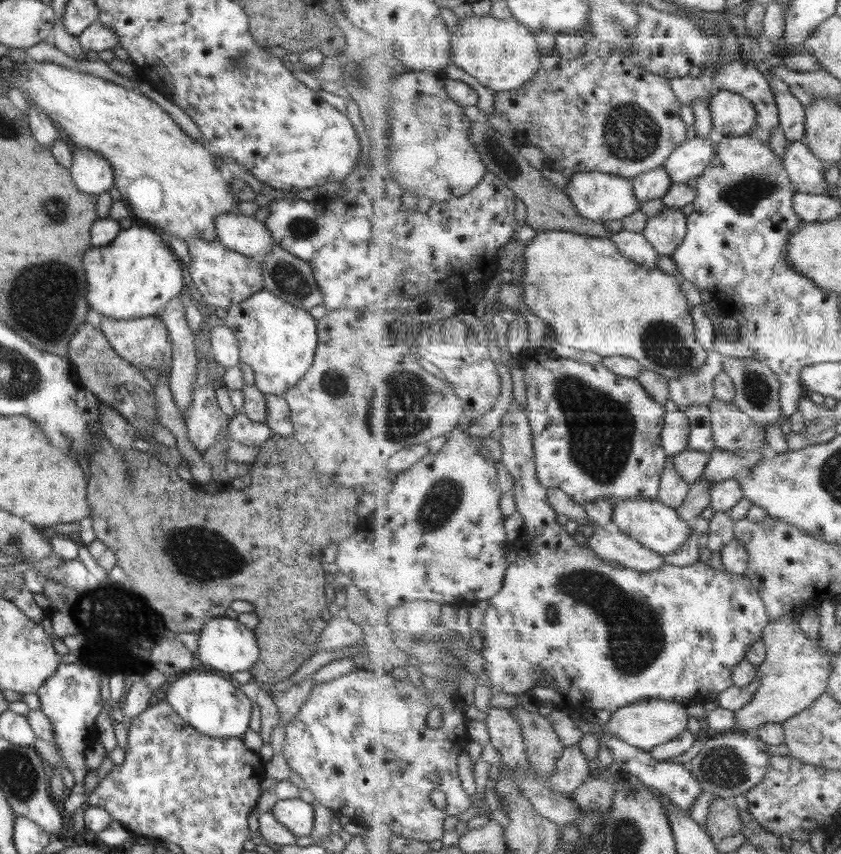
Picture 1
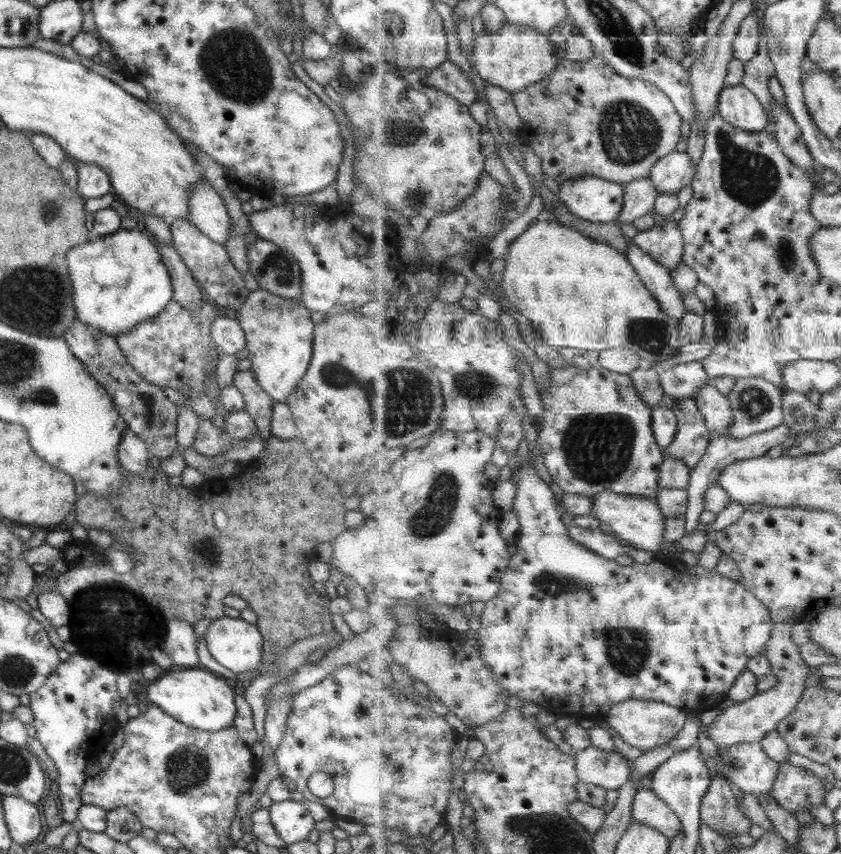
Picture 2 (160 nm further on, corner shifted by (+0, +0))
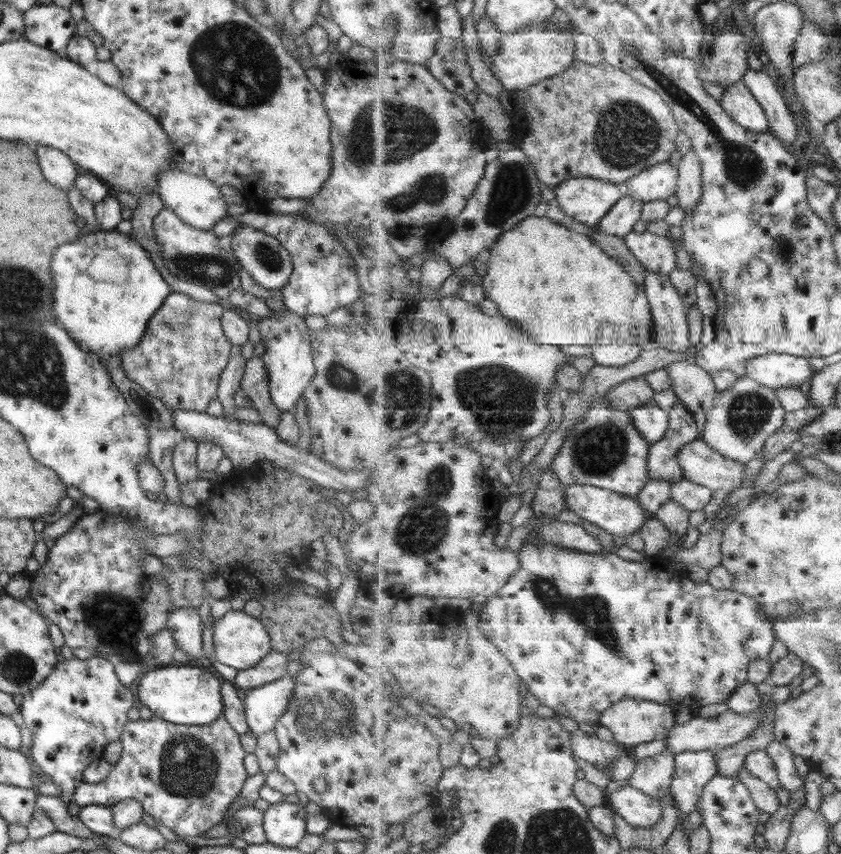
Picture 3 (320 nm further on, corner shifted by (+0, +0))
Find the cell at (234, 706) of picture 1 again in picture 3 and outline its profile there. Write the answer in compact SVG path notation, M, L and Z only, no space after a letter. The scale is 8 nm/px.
M202 663L193 666L193 664L171 664L166 667L153 668L149 672L144 673L145 676L138 681L137 685L137 698L140 705L145 706L149 712L151 712L153 717L162 718L168 724L175 725L184 725L185 727L199 727L204 724L209 724L209 722L214 721L219 715L222 714L222 704L221 704L221 695L219 694L219 680L213 676L212 673L206 672L202 666Z

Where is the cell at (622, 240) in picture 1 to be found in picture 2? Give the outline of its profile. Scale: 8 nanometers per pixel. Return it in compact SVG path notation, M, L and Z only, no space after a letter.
M631 240L627 258L636 268L637 274L640 275L653 297L661 303L664 312L677 320L682 320L686 313L685 306L683 306L683 298L671 276L671 270L657 262L647 254L647 251Z

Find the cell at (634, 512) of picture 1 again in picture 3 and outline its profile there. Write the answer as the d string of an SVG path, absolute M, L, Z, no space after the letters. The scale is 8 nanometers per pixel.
M587 483L565 486L565 493L567 493L569 510L577 513L581 519L593 522L614 537L636 536L641 532L641 528L647 524L647 520L653 518L647 515L647 511L637 498L598 486L591 486Z

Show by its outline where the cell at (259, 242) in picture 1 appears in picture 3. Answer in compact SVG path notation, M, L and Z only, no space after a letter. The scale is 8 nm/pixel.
M175 166L158 172L155 191L164 208L174 212L177 218L197 230L209 231L212 224L226 214L227 205L219 194L219 187L206 178L181 172Z

